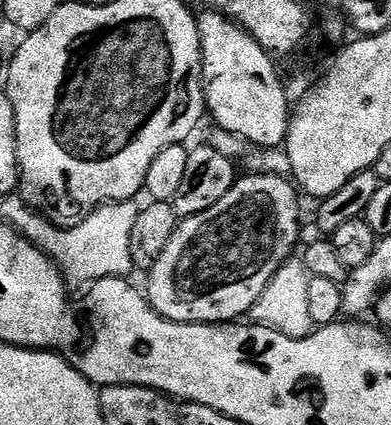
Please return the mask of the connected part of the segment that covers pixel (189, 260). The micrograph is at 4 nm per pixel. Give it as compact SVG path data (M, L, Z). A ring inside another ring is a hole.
M273 172L239 177L234 186L208 212L200 212L179 221L168 248L164 248L160 260L148 271L150 283L144 293L150 307L160 316L173 322L233 322L249 315L260 300L260 292L268 288L268 280L276 276L278 269L295 253L298 233L302 230L302 218L298 215L299 191L289 177Z

